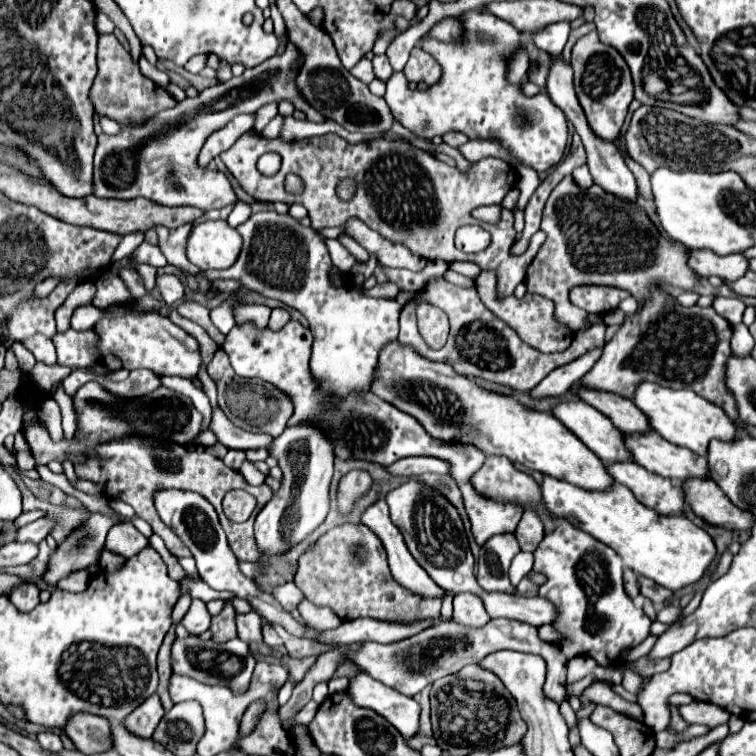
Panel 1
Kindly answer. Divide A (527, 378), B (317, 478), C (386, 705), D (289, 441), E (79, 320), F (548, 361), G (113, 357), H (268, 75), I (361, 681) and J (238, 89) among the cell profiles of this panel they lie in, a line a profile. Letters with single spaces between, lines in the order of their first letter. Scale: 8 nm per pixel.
A F
B D
C I
E
G
H J

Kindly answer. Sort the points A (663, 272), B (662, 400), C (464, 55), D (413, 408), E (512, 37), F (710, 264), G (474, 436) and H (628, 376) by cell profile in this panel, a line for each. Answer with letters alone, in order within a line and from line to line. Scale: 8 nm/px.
A
B
C E
D G
F
H

